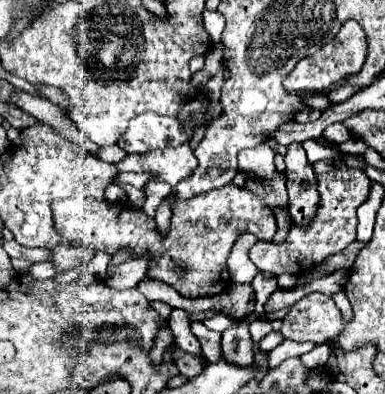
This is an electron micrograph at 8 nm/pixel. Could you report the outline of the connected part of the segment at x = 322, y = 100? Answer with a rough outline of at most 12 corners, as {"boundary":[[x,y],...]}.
{"boundary":[[302,93],[304,105],[312,109],[328,109],[326,95]]}

